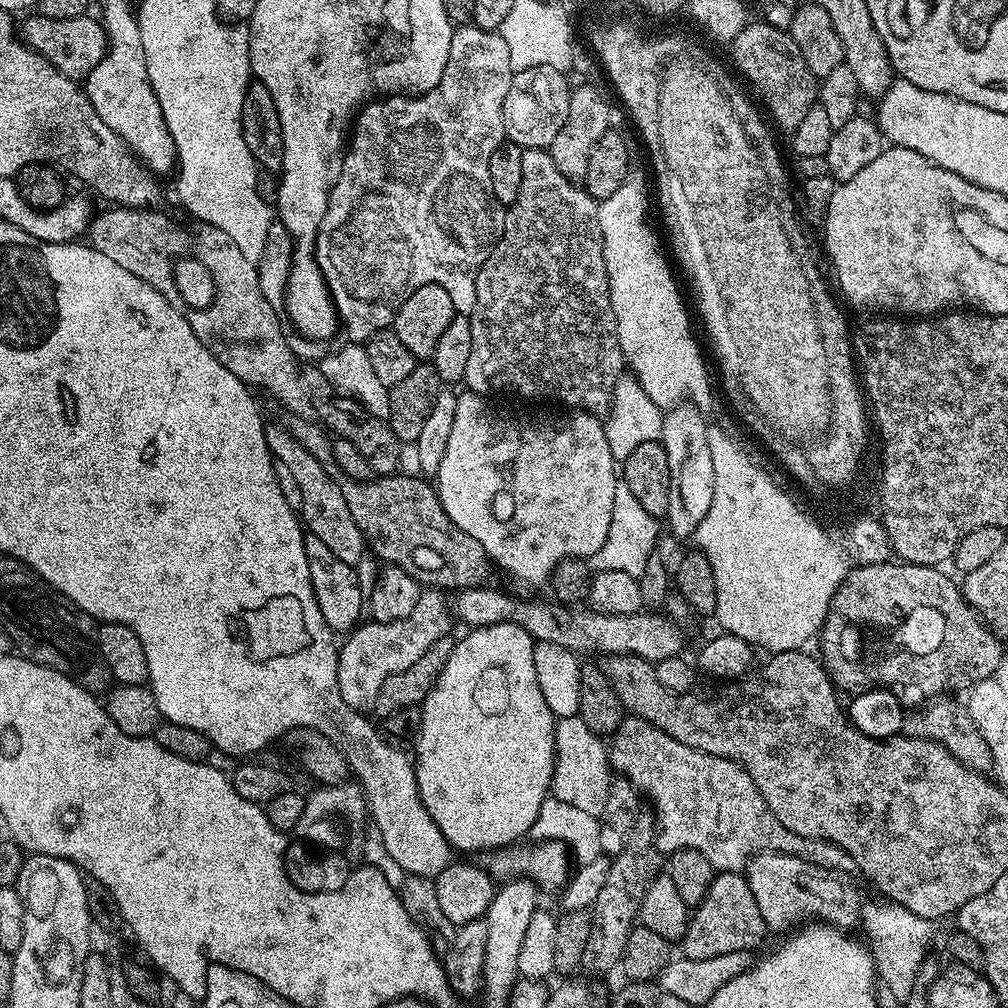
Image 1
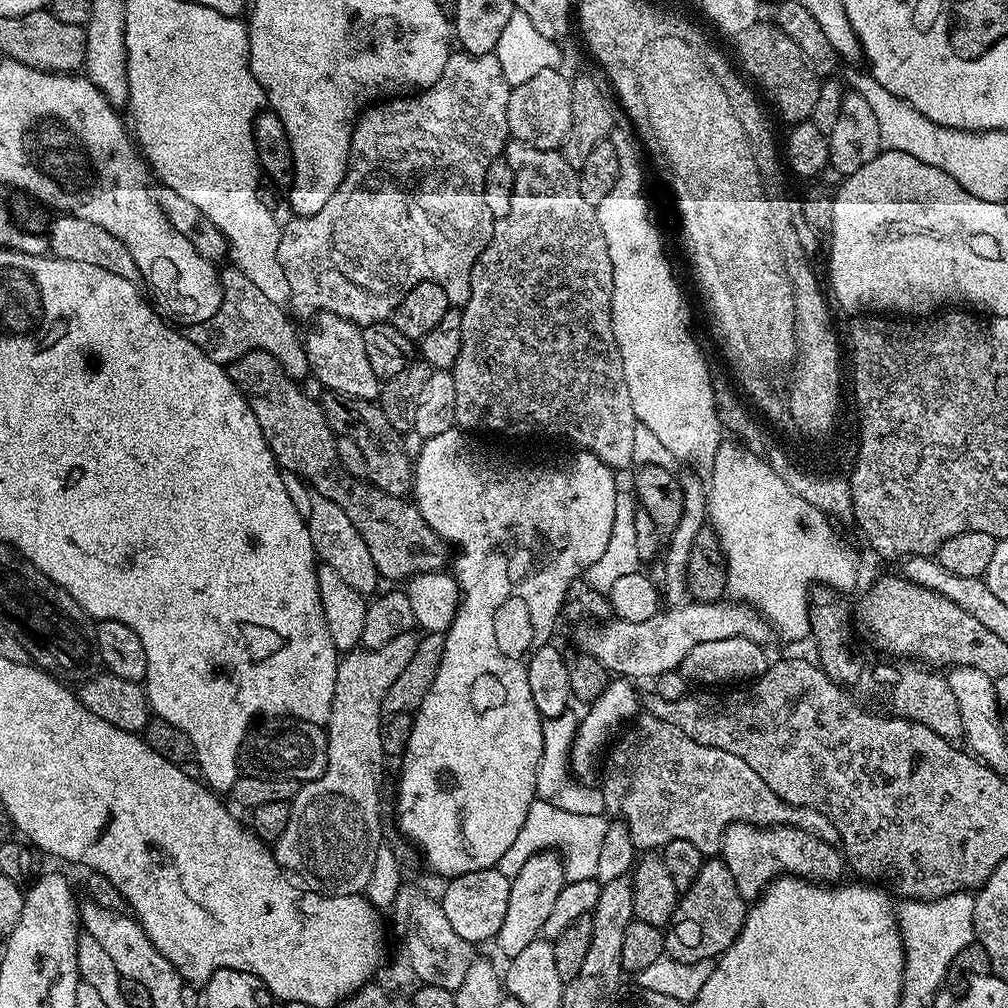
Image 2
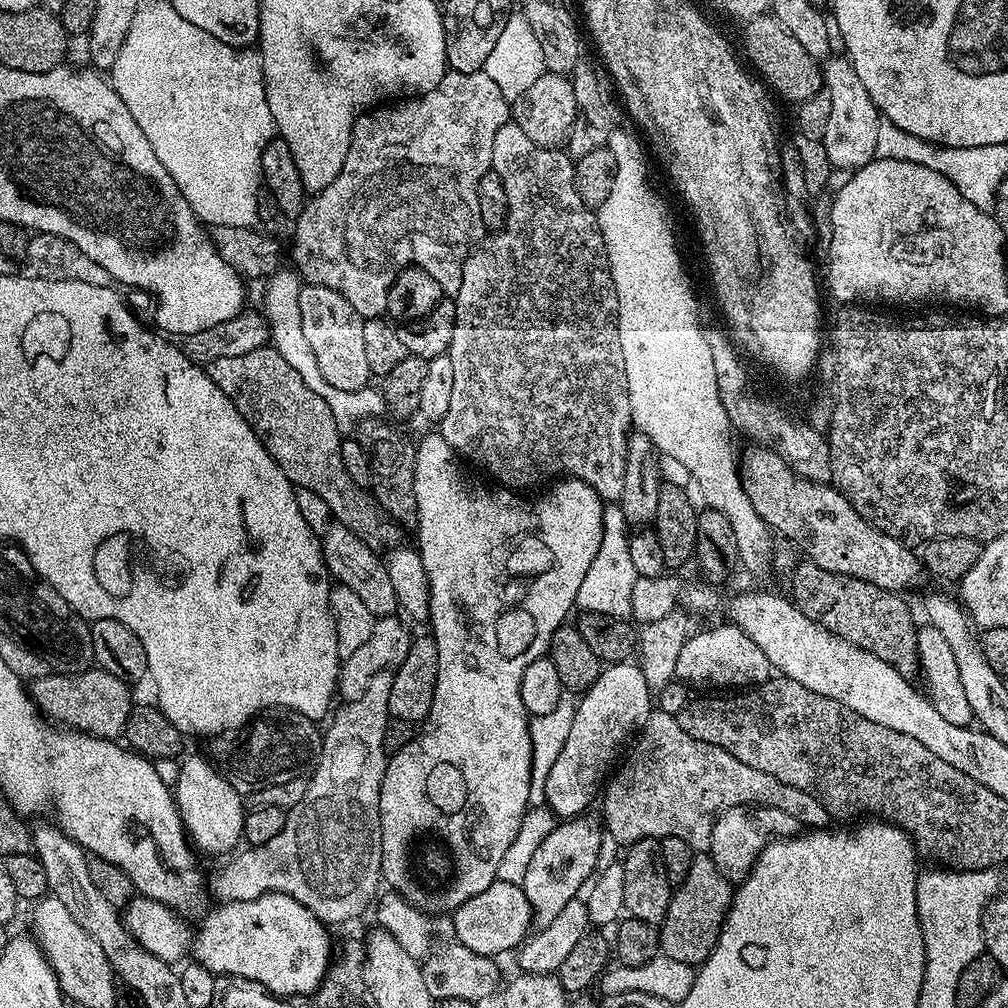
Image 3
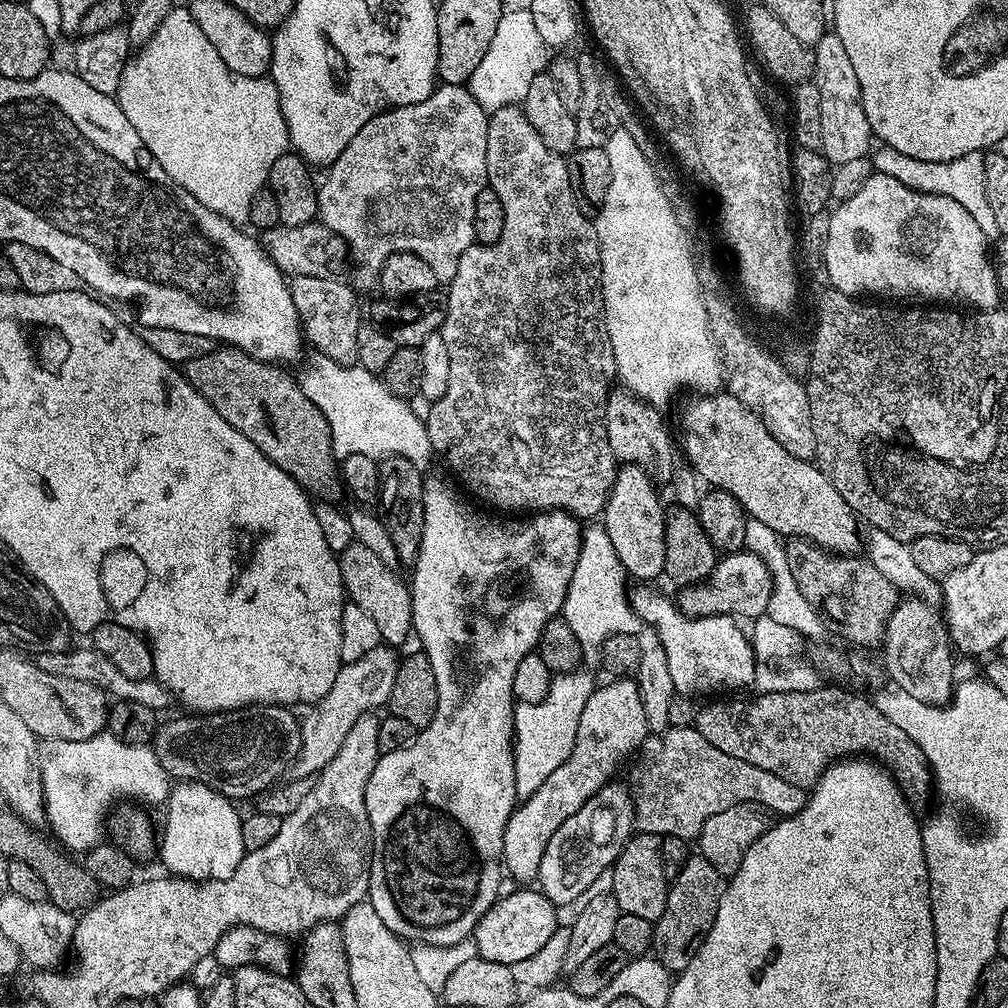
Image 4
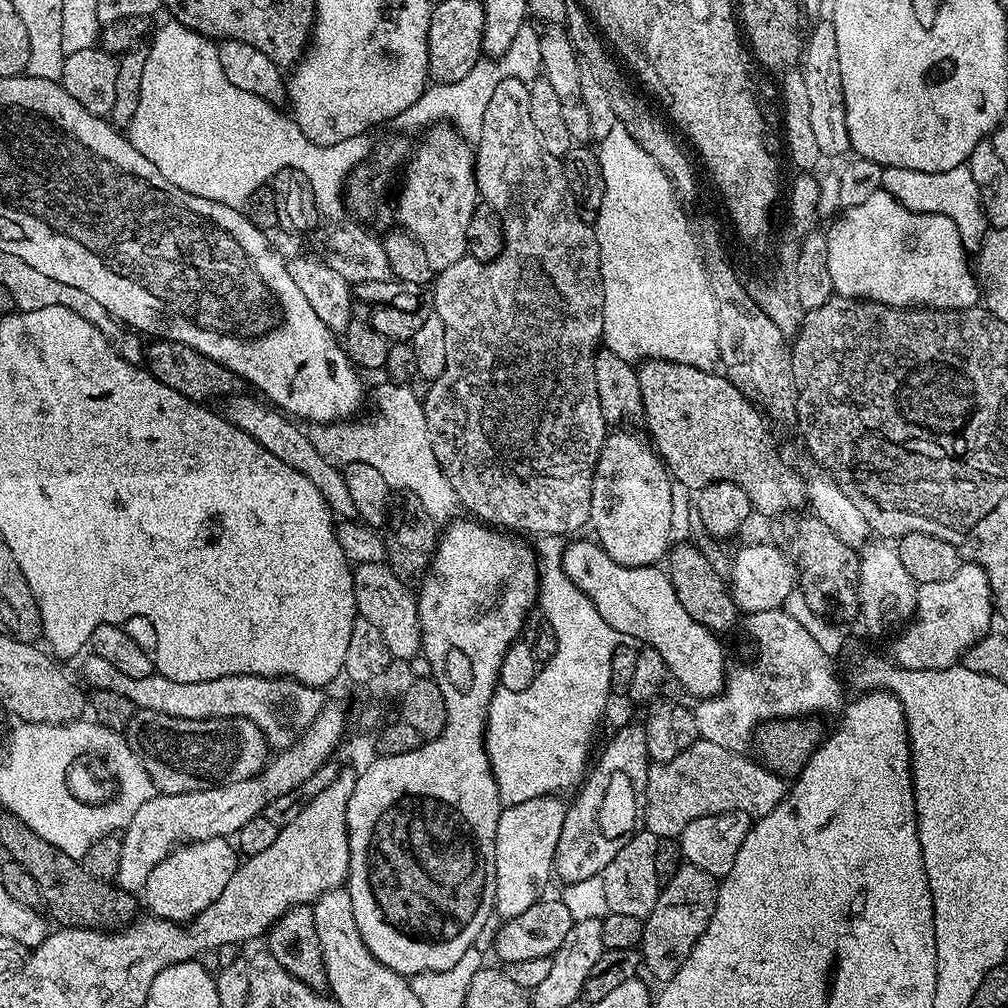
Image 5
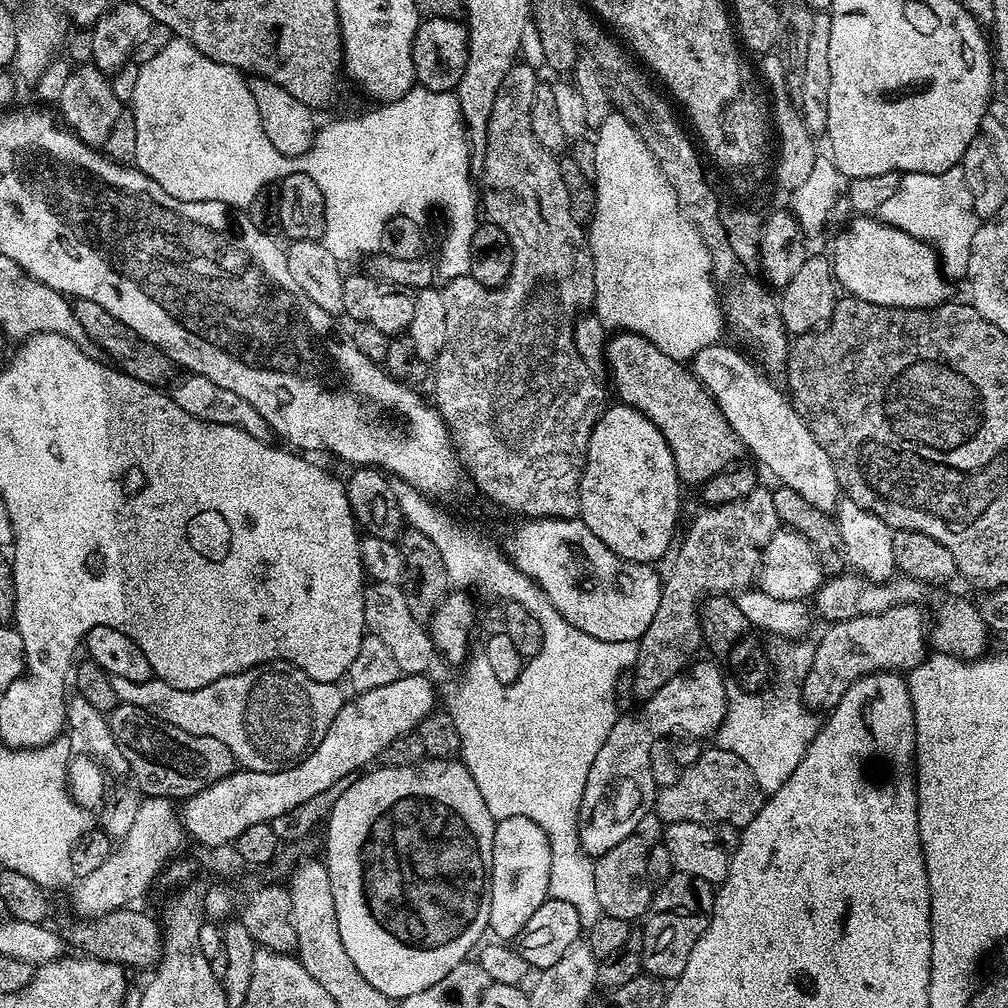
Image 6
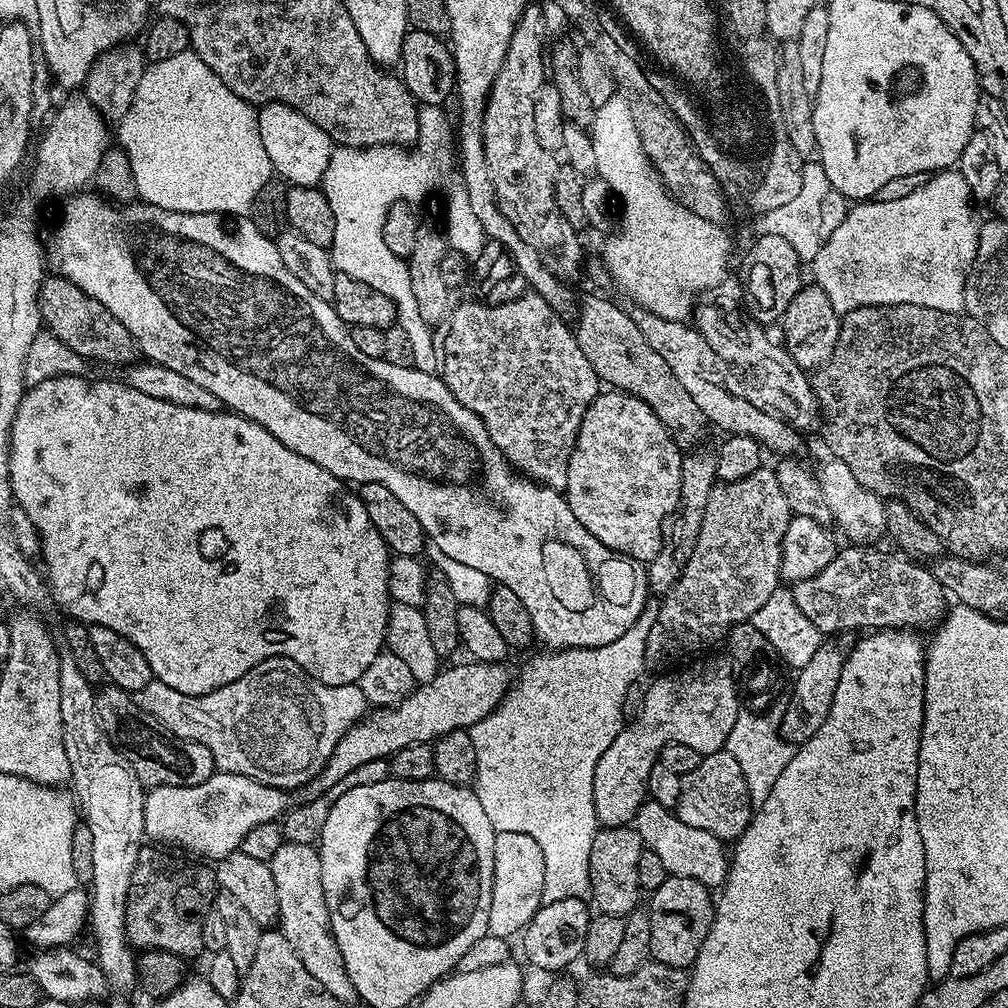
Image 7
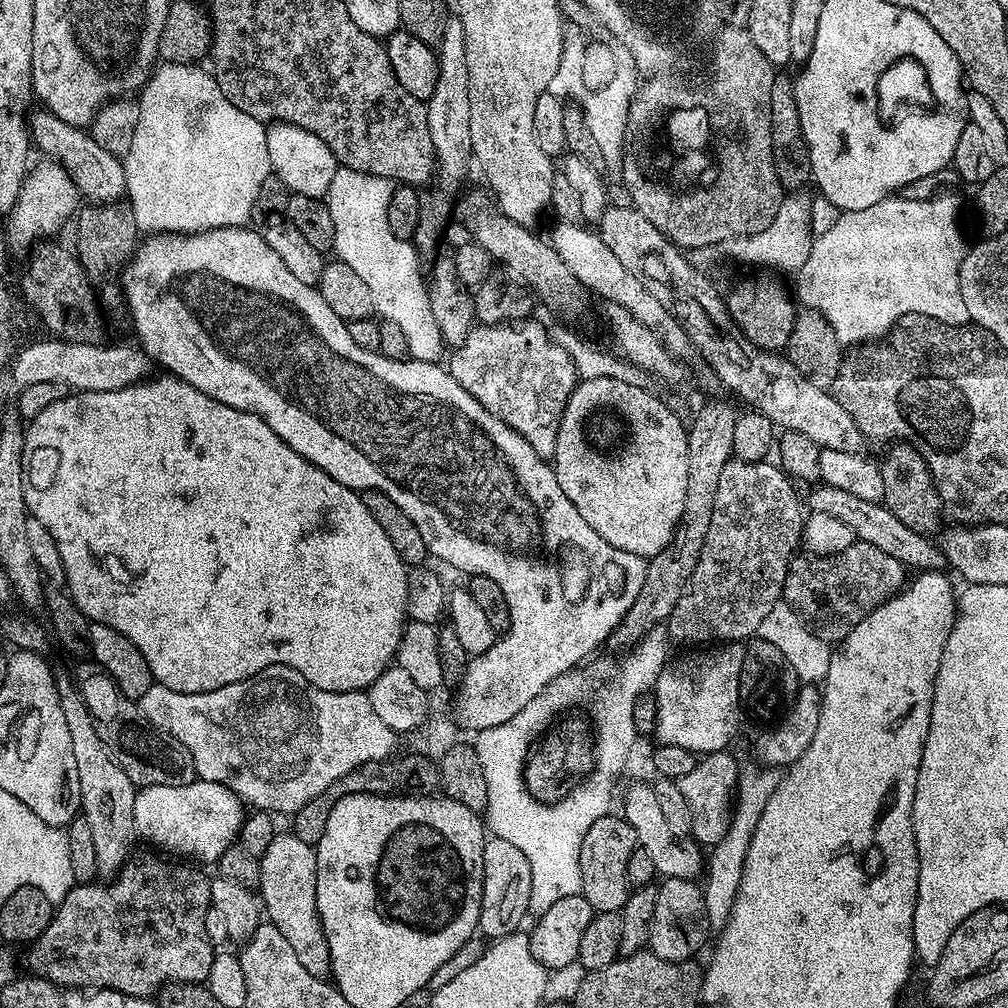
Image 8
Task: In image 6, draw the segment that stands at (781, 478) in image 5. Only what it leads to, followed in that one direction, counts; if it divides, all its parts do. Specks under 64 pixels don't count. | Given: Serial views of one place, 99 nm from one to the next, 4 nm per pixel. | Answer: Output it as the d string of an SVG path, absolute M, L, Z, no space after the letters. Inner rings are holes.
M617 331L609 339L606 349L606 359L608 362L608 372L612 376L612 384L616 387L619 403L629 404L634 410L638 410L666 438L666 446L670 454L674 454L674 466L676 473L680 476L685 485L696 484L702 486L714 474L722 470L731 468L733 464L741 459L742 445L740 439L734 434L734 430L726 422L722 410L716 405L706 389L701 386L692 375L691 371L681 361L670 358L654 342L642 338L636 332Z

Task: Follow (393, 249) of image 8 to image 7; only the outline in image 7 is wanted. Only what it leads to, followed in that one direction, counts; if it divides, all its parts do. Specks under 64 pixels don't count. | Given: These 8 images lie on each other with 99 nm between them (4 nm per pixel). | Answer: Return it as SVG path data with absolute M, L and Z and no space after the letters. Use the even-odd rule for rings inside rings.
M424 106L420 111L420 131L418 143L409 150L404 146L381 146L379 148L345 148L336 146L332 149L332 162L330 165L330 180L332 176L332 192L330 199L334 210L334 242L330 249L332 253L332 265L337 272L350 274L350 278L358 278L358 282L366 282L374 290L386 294L390 302L396 307L396 324L406 330L410 343L417 350L437 347L438 340L432 337L433 325L427 324L418 314L418 302L414 302L414 290L412 279L408 269L408 261L398 254L390 254L386 242L382 239L382 226L386 222L386 214L390 206L401 202L417 202L436 184L440 176L440 159L443 158L443 148L448 144L448 120L444 117L445 109L440 106Z

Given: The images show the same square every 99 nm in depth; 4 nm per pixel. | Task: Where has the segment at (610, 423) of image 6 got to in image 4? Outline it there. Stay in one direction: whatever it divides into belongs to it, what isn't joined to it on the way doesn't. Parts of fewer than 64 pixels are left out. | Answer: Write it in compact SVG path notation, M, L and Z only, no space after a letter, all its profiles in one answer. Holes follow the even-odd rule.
M623 465L617 471L608 502L604 505L602 523L606 534L610 534L610 543L614 545L614 554L622 562L625 573L636 582L656 582L664 576L666 566L666 538L664 537L665 505L660 505L657 485L638 466Z

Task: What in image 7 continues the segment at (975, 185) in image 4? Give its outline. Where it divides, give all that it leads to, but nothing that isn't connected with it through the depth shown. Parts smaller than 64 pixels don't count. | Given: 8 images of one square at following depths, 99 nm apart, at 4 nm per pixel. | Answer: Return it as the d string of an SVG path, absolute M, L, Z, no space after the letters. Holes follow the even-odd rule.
M941 170L931 177L918 190L914 190L912 194L906 198L895 199L894 202L868 200L853 205L845 216L844 221L838 225L836 230L830 232L825 240L821 243L819 252L810 263L810 269L814 276L813 281L819 285L820 289L830 298L831 305L834 306L836 312L841 314L850 310L871 307L884 307L886 305L902 305L913 304L914 306L930 306L934 310L942 310L943 312L964 312L964 281L966 273L972 269L972 263L976 257L978 250L978 238L980 237L980 224L976 220L976 212L974 209L974 201L972 195L968 193L966 186L966 178L962 178L959 170Z

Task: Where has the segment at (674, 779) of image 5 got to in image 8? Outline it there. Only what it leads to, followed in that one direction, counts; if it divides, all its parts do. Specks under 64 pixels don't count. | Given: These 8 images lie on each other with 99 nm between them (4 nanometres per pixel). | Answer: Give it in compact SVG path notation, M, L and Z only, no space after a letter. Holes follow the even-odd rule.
M725 750L701 755L696 761L694 770L690 770L690 774L686 774L678 782L682 798L686 800L686 806L690 810L690 836L697 845L711 846L718 843L728 829L730 823L730 805L733 803L734 793L737 791L742 771L741 765L736 765L736 760L730 753L731 751Z

